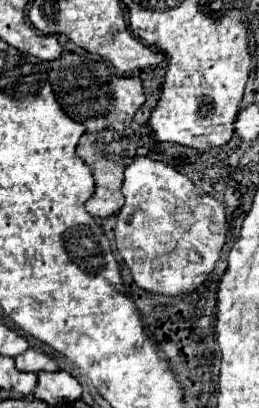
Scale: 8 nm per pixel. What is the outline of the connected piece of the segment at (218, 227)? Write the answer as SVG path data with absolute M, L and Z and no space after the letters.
M138 157L132 165L124 169L122 195L124 205L118 211L116 221L116 249L130 267L136 285L152 293L180 297L196 291L196 287L206 281L208 273L214 271L220 249L226 241L228 225L224 207L210 195L200 193L200 189L194 187L194 183L186 175L178 173L174 167L152 161L148 157Z

